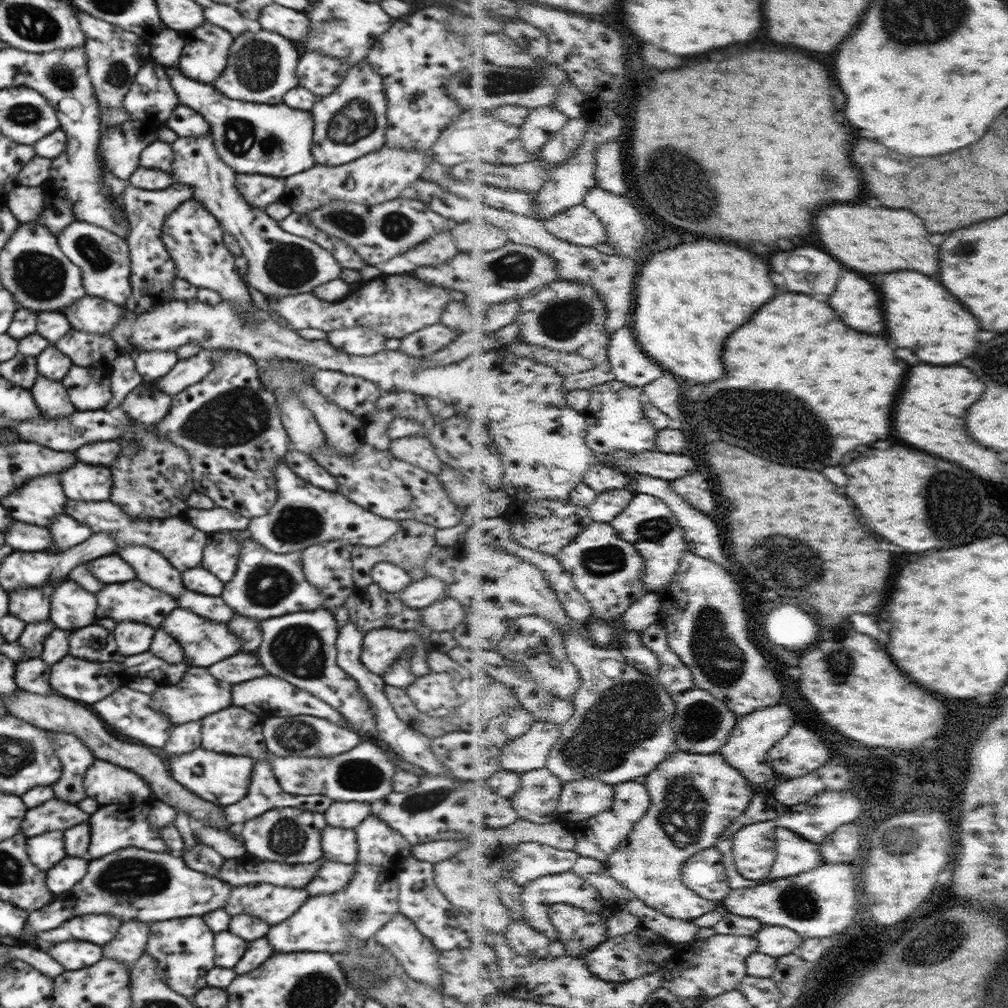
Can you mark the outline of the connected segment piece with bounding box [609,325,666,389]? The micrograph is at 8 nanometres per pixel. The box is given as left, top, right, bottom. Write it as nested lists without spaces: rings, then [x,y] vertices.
[[[632,325],[622,328],[612,335],[609,355],[618,380],[644,389],[664,378],[666,372],[644,352],[638,340]]]

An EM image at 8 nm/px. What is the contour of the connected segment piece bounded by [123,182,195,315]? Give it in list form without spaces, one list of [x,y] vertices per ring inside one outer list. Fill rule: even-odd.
[[[178,182],[172,183],[165,190],[143,190],[133,188],[129,183],[126,186],[123,200],[131,228],[126,240],[131,260],[132,295],[123,307],[132,315],[144,315],[172,300],[172,282],[177,278],[177,270],[161,240],[161,226],[181,203],[193,199],[194,192],[192,186]]]

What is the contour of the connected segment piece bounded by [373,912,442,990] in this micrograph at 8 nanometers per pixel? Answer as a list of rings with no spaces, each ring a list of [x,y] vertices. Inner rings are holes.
[[[396,912],[392,921],[383,928],[380,928],[380,931],[376,932],[373,937],[398,960],[398,964],[404,968],[404,972],[410,978],[418,980],[422,984],[428,984],[428,986],[432,986],[434,989],[440,989],[442,973],[440,973],[438,958],[440,958],[441,954],[436,950],[432,941],[428,940],[428,937],[415,928],[415,925],[409,918],[406,918],[400,912]]]

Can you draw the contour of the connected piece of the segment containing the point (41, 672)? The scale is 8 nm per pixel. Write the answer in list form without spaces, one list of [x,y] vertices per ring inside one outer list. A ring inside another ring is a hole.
[[[40,658],[25,659],[15,662],[14,683],[18,689],[41,695],[55,694],[50,688],[51,666]]]

